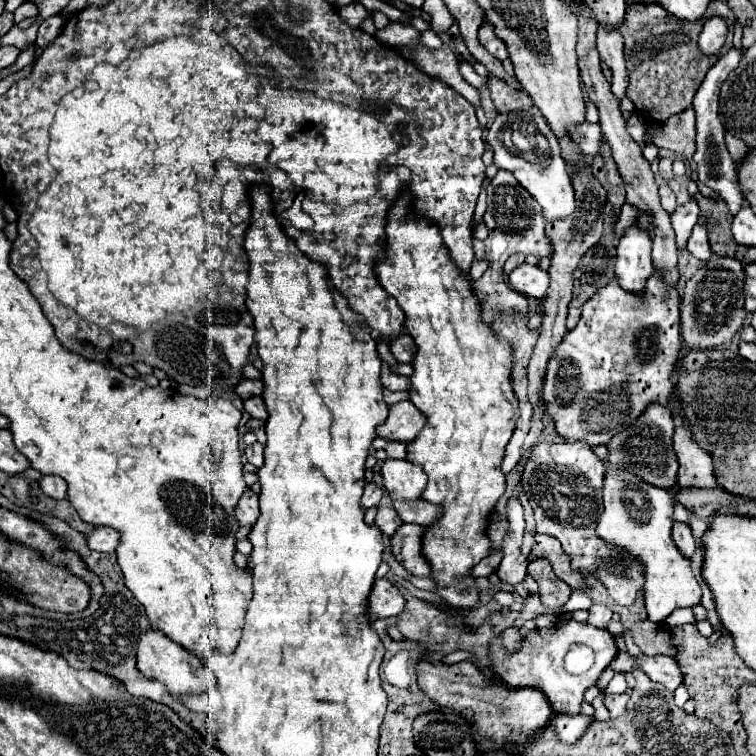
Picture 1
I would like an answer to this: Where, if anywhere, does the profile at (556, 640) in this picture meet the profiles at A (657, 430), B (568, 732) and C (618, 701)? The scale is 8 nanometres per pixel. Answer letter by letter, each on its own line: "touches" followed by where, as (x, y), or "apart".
A: apart
B: touches (566, 714)
C: apart

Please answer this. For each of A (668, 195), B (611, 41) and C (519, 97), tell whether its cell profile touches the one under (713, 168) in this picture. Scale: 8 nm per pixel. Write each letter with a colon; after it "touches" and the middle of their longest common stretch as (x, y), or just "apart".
A: apart
B: apart
C: apart

